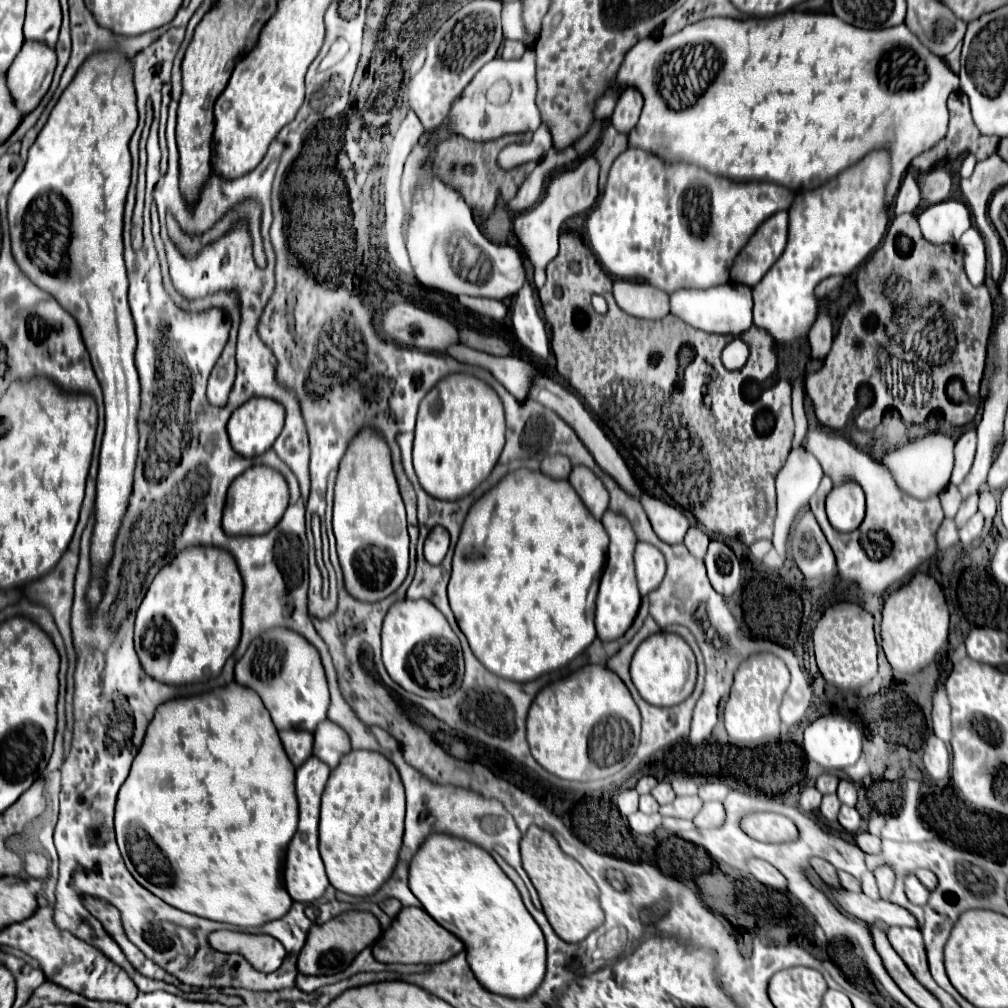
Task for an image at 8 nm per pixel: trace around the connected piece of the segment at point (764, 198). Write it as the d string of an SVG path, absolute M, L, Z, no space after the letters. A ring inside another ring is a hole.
M630 148L622 152L610 168L606 190L590 212L586 228L590 246L600 264L616 278L642 280L668 294L680 288L710 288L730 282L726 270L750 240L752 232L778 210L788 210L794 200L792 190L772 182L732 182L698 168L694 164L668 164L652 152Z

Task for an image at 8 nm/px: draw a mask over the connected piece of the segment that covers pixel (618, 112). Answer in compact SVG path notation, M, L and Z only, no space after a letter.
M626 88L616 104L616 110L612 114L612 126L622 132L628 134L640 118L640 110L642 110L642 96L636 88Z

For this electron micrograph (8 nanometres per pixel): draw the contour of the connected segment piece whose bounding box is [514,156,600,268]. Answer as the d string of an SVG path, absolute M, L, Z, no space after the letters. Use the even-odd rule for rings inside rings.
M586 156L576 170L556 174L546 190L546 198L534 206L528 214L520 214L514 218L514 234L524 248L526 258L530 260L532 268L546 268L548 262L558 254L558 232L560 224L580 212L588 212L598 198L598 162L594 156Z

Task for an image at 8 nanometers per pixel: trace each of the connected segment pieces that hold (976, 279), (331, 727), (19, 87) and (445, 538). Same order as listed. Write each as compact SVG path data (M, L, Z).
M968 228L958 242L964 252L964 268L974 286L982 286L986 278L986 250L984 240L976 228Z
M324 720L314 732L314 756L336 768L338 760L350 752L348 734L334 722Z
M26 40L12 68L8 68L8 90L16 106L30 114L48 92L56 68L56 52L42 42Z
M436 526L428 534L428 540L424 542L424 556L430 564L440 564L446 556L450 545L450 535L442 526Z

